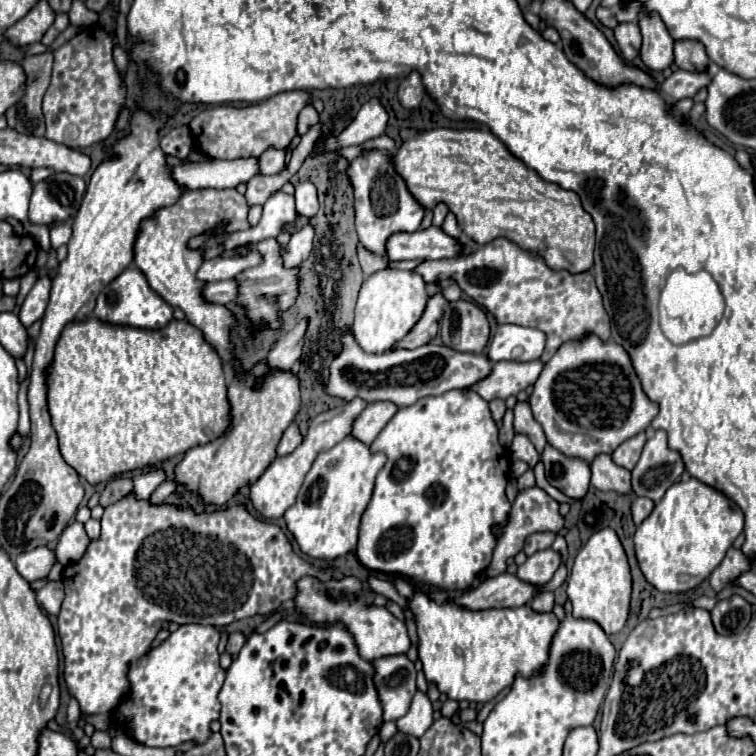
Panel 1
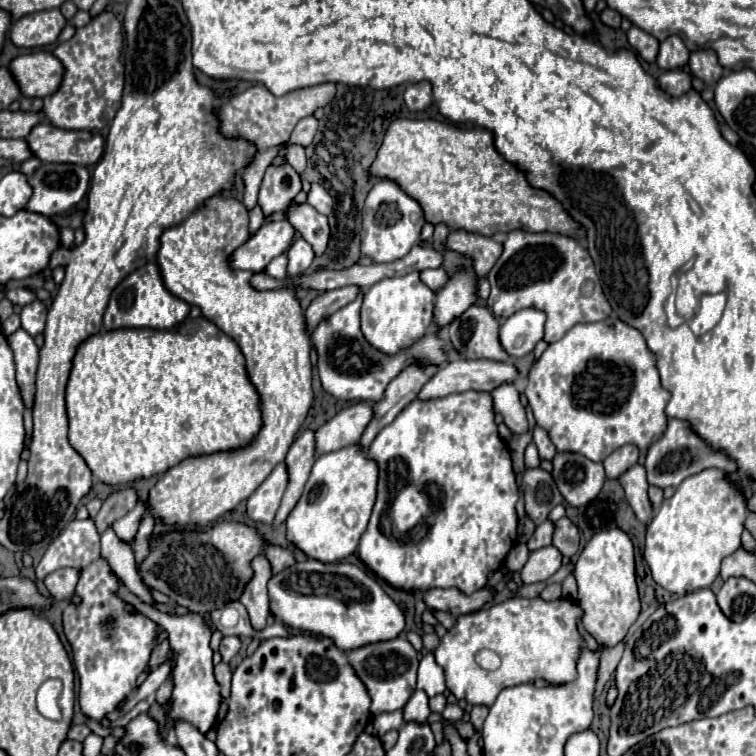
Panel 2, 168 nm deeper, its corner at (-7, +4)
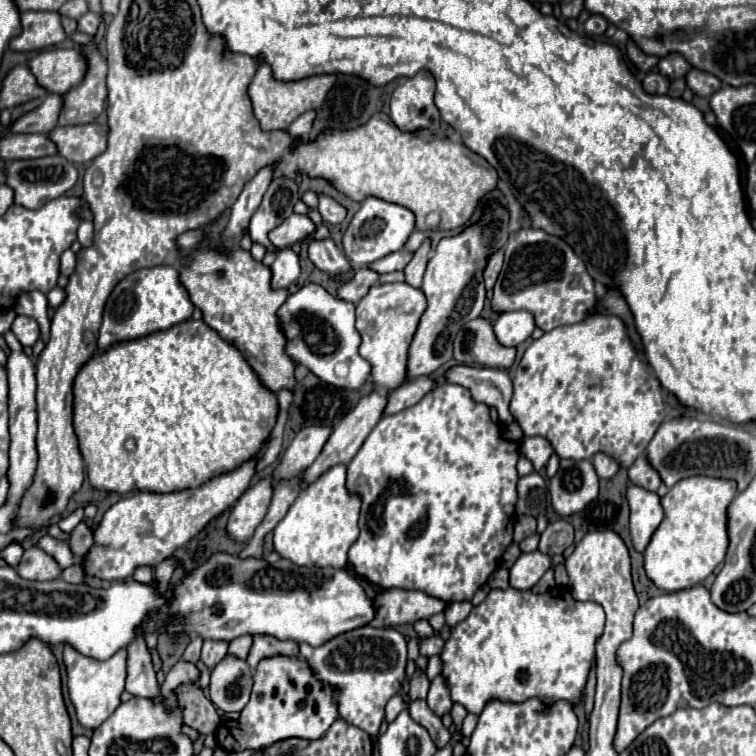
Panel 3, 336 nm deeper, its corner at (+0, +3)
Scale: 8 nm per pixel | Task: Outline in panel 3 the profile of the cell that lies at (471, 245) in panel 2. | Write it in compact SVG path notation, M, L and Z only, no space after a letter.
M499 251L499 253L495 253L495 255L489 257L487 269L485 269L485 273L483 273L483 277L485 277L485 287L487 287L487 289L493 289L497 277L499 277L501 265L503 265L503 251Z

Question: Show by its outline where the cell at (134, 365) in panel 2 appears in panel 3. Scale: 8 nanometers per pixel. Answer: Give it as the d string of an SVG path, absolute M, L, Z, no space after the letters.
M189 319L167 331L157 331L153 335L147 335L147 337L141 337L135 341L123 341L123 343L113 345L109 351L93 357L89 363L83 365L83 369L75 377L73 393L75 393L75 403L73 403L75 435L79 437L79 449L87 463L89 483L99 491L115 491L115 493L129 493L133 489L151 491L151 493L175 493L175 491L183 491L183 489L195 489L221 473L233 471L241 463L253 459L261 451L261 447L265 445L267 437L271 435L271 431L277 423L277 415L279 415L277 395L261 383L261 379L251 369L251 365L243 359L243 355L231 343L223 341L217 335L217 331L207 327L202 319Z

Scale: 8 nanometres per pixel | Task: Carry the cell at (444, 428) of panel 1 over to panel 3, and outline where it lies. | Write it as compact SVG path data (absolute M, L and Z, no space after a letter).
M443 383L429 391L417 405L403 409L401 413L381 417L379 423L373 427L373 431L367 435L365 443L361 445L359 453L351 459L347 465L347 489L349 493L359 493L361 495L361 515L359 515L359 537L349 549L349 563L353 571L359 577L369 579L371 583L389 589L389 587L401 587L401 589L415 589L423 591L435 599L453 603L453 601L469 601L473 593L483 587L489 579L489 575L499 567L499 559L507 545L513 541L513 523L515 523L515 503L517 503L517 461L519 461L519 445L513 441L507 441L501 435L499 423L491 421L489 407L485 403L473 401L469 397L469 389L453 383Z

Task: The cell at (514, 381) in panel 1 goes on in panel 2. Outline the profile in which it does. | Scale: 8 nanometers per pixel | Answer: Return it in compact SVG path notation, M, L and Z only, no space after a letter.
M456 358L444 364L432 380L424 384L418 398L442 398L452 392L466 390L484 390L492 392L500 384L514 384L518 378L518 368L512 362L494 362L494 360L464 360Z

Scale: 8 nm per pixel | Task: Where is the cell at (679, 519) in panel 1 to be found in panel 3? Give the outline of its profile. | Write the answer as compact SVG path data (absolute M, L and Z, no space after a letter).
M687 477L677 481L661 499L665 519L645 549L647 577L663 591L681 591L699 585L725 559L727 507L737 495L737 483L715 477Z

